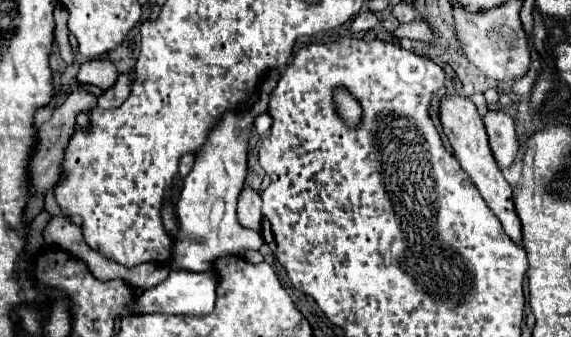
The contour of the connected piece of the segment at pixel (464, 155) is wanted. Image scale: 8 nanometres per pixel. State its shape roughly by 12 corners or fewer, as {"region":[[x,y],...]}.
{"region":[[446,95],[440,123],[460,167],[520,245],[512,189],[472,99]]}

